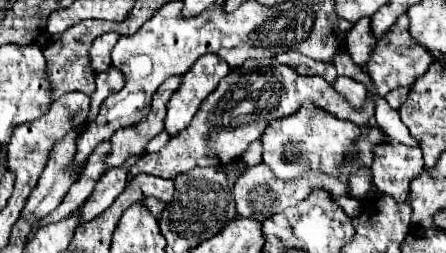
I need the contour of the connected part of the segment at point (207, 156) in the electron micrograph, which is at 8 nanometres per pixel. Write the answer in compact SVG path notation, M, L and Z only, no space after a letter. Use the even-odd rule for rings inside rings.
M274 58L262 60L246 60L240 70L232 70L218 88L202 102L200 110L178 136L170 138L168 144L156 154L142 154L136 164L130 168L130 178L138 172L160 176L160 178L176 178L182 172L188 172L196 166L226 166L226 162L238 160L246 146L258 140L264 128L278 118L286 118L288 114L296 114L302 102L314 102L318 108L328 110L336 118L350 120L358 126L366 126L374 116L374 102L368 98L360 110L354 110L324 78L318 76L298 76L290 66L278 64Z

